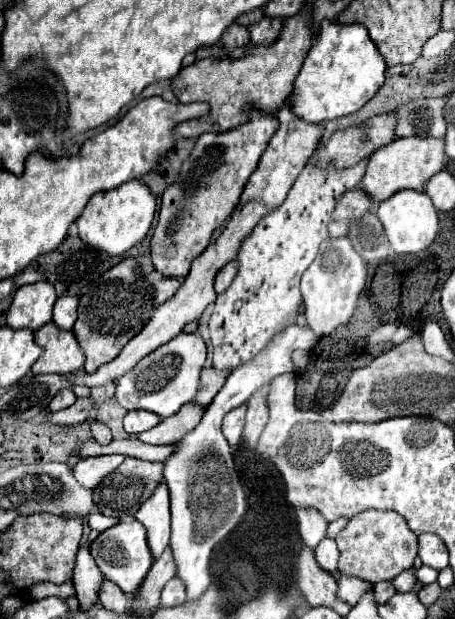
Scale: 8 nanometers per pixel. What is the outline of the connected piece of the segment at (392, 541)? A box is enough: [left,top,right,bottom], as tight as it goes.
[335,511,417,583]

